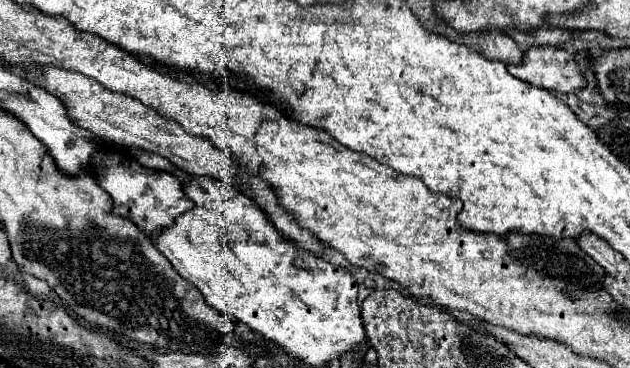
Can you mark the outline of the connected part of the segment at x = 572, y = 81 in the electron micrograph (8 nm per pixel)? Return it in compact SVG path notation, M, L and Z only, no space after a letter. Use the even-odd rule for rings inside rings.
M551 45L527 47L523 61L519 65L509 65L509 73L555 93L575 93L583 87L583 77L573 53Z

